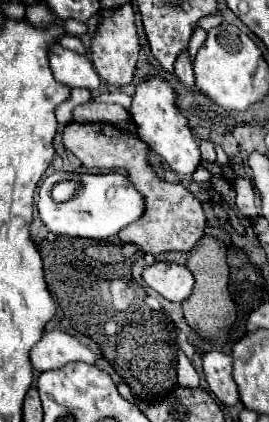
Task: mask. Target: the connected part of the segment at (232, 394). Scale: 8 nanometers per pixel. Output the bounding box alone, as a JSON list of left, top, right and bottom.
[203,352,239,406]

